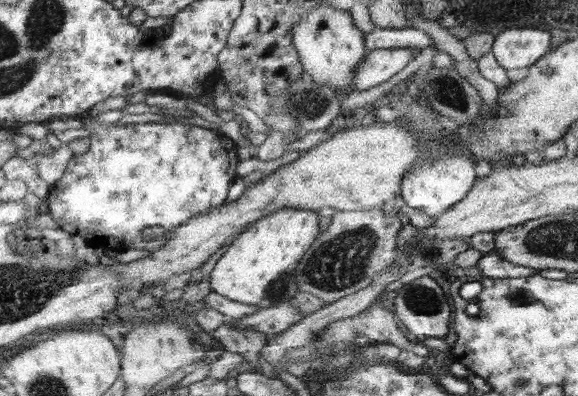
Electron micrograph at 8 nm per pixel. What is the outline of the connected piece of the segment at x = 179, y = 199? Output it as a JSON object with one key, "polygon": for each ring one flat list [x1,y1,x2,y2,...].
{"polygon":[[96,112,87,114,83,124,92,129,90,149,82,155,74,155,66,174,53,186,47,199,51,217,75,239,85,238,86,244,96,249,158,251,170,241,170,234,146,239,146,227,158,225,172,231,188,223,192,217,227,203,228,189,239,178,236,175,237,145,232,139,216,129,198,125,136,123,120,126,98,123,95,116]]}

